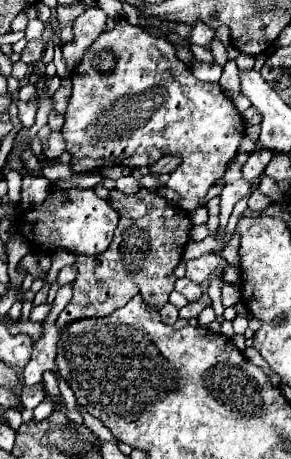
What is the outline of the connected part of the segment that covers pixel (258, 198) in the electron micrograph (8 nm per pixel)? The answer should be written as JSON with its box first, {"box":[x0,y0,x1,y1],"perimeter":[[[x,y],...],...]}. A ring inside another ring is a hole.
{"box":[249,188,273,212],"perimeter":[[[259,188],[249,196],[249,208],[251,210],[257,210],[257,212],[261,212],[261,210],[265,210],[265,208],[269,208],[273,204],[273,200],[271,198],[267,198]]]}

